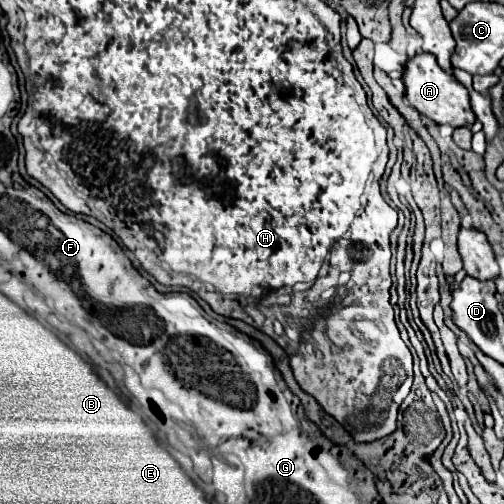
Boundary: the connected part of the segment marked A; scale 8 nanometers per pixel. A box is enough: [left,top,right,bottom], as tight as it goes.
[402,52,476,128]

